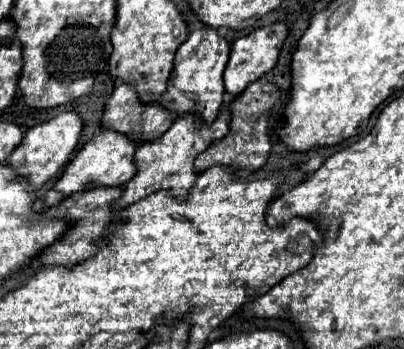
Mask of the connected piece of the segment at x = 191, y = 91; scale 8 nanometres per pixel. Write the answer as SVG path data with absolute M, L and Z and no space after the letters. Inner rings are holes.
M205 26L201 30L193 30L175 54L173 76L169 80L167 90L161 94L161 104L177 114L197 112L207 124L211 124L219 108L223 106L223 96L225 96L223 70L227 66L229 52L231 52L231 44L227 42L227 38L219 36L215 28ZM165 100L171 104L165 104Z

